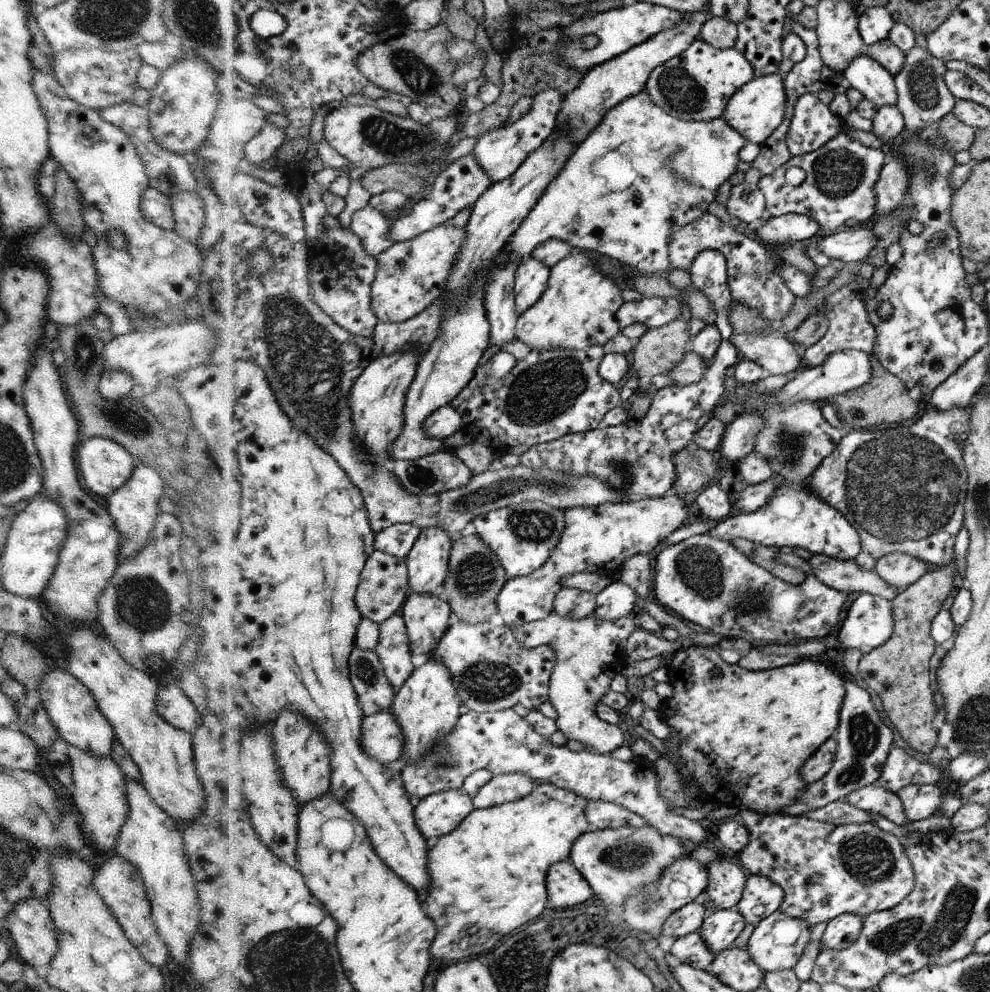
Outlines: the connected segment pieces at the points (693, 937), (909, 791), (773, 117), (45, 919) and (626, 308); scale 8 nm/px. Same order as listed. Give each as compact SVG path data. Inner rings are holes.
M698 931L676 939L670 948L670 953L683 965L691 965L704 971L715 962L716 958L716 953L704 942L703 936Z
M938 785L906 786L896 792L910 821L928 819L938 814L944 804L944 791Z
M778 74L755 77L731 99L723 114L724 120L735 128L747 143L762 145L780 127L788 106L785 78Z
M36 899L20 902L6 920L24 962L34 969L52 963L58 950L58 938L45 902Z
M643 298L634 302L624 302L619 310L620 330L635 324L646 324L648 329L659 328L676 321L683 314L683 306L677 298Z

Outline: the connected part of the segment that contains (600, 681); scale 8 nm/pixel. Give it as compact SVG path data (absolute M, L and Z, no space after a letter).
M552 612L543 620L512 627L515 640L525 648L532 649L549 645L555 651L558 664L551 675L550 702L556 710L557 729L569 740L582 742L597 754L609 754L626 744L624 727L606 723L598 718L592 708L592 694L604 694L610 688L614 678L612 670L620 668L616 656L626 654L626 642L638 627L637 618L633 615L616 621L602 621L592 617L581 620L570 619Z

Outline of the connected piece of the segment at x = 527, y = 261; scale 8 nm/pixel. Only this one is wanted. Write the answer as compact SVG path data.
M526 257L518 264L514 272L514 297L518 314L527 313L543 297L550 284L550 272L551 268L538 258Z

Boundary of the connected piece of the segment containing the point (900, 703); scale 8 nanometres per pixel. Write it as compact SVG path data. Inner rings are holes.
M954 561L924 574L904 591L899 591L892 600L895 629L891 638L870 653L863 655L858 664L858 672L864 682L882 701L886 716L896 726L900 736L922 754L930 754L936 746L938 732L932 728L932 718L936 714L932 688L930 688L929 661L936 650L930 636L930 622L939 615L940 608L954 586L956 576Z

